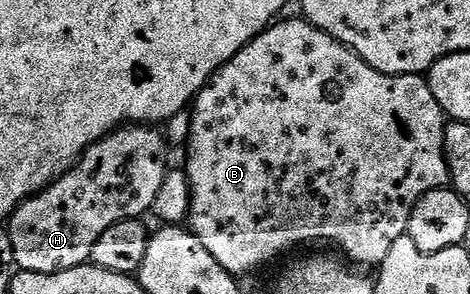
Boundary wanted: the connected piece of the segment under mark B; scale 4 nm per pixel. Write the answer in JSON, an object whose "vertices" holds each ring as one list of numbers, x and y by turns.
{"vertices":[[281,19,269,26,261,32,254,41,249,41,243,47,243,51,239,51,239,55,235,55,226,63,222,69,214,73,213,78,209,80,207,85,201,89,197,95,197,100,191,106,189,113,189,132,187,140,189,140,189,150,185,153,185,164,183,170,189,181,189,214,187,218,188,228,199,239,199,243,203,243,203,247,207,247,207,251,211,251,211,255,215,255,215,263,219,263,219,267,223,267,228,273,232,273,234,277,244,278,244,273,253,273,256,269,261,269,264,265,269,265,272,261,280,259,284,253,289,253,292,249,297,249,300,245,313,245,316,241,330,241,337,250,340,251,354,266,365,267,361,265,373,265,372,267,380,267,383,259,387,259,387,254,391,251,395,239,406,236,409,232,409,220,411,219,411,211,415,207,415,203,419,203,419,199,423,199,423,195,427,195,427,191,432,189,444,189,450,184,449,165,445,161,445,126,447,118,445,113,439,107,439,103,435,99,435,95,431,95,431,87,428,80,424,76,412,73,411,75,387,75,375,71,375,67,371,67,366,63,360,55,353,49,347,48,342,41,336,41,331,35,327,35,319,27,315,27,311,22,304,19]]}

